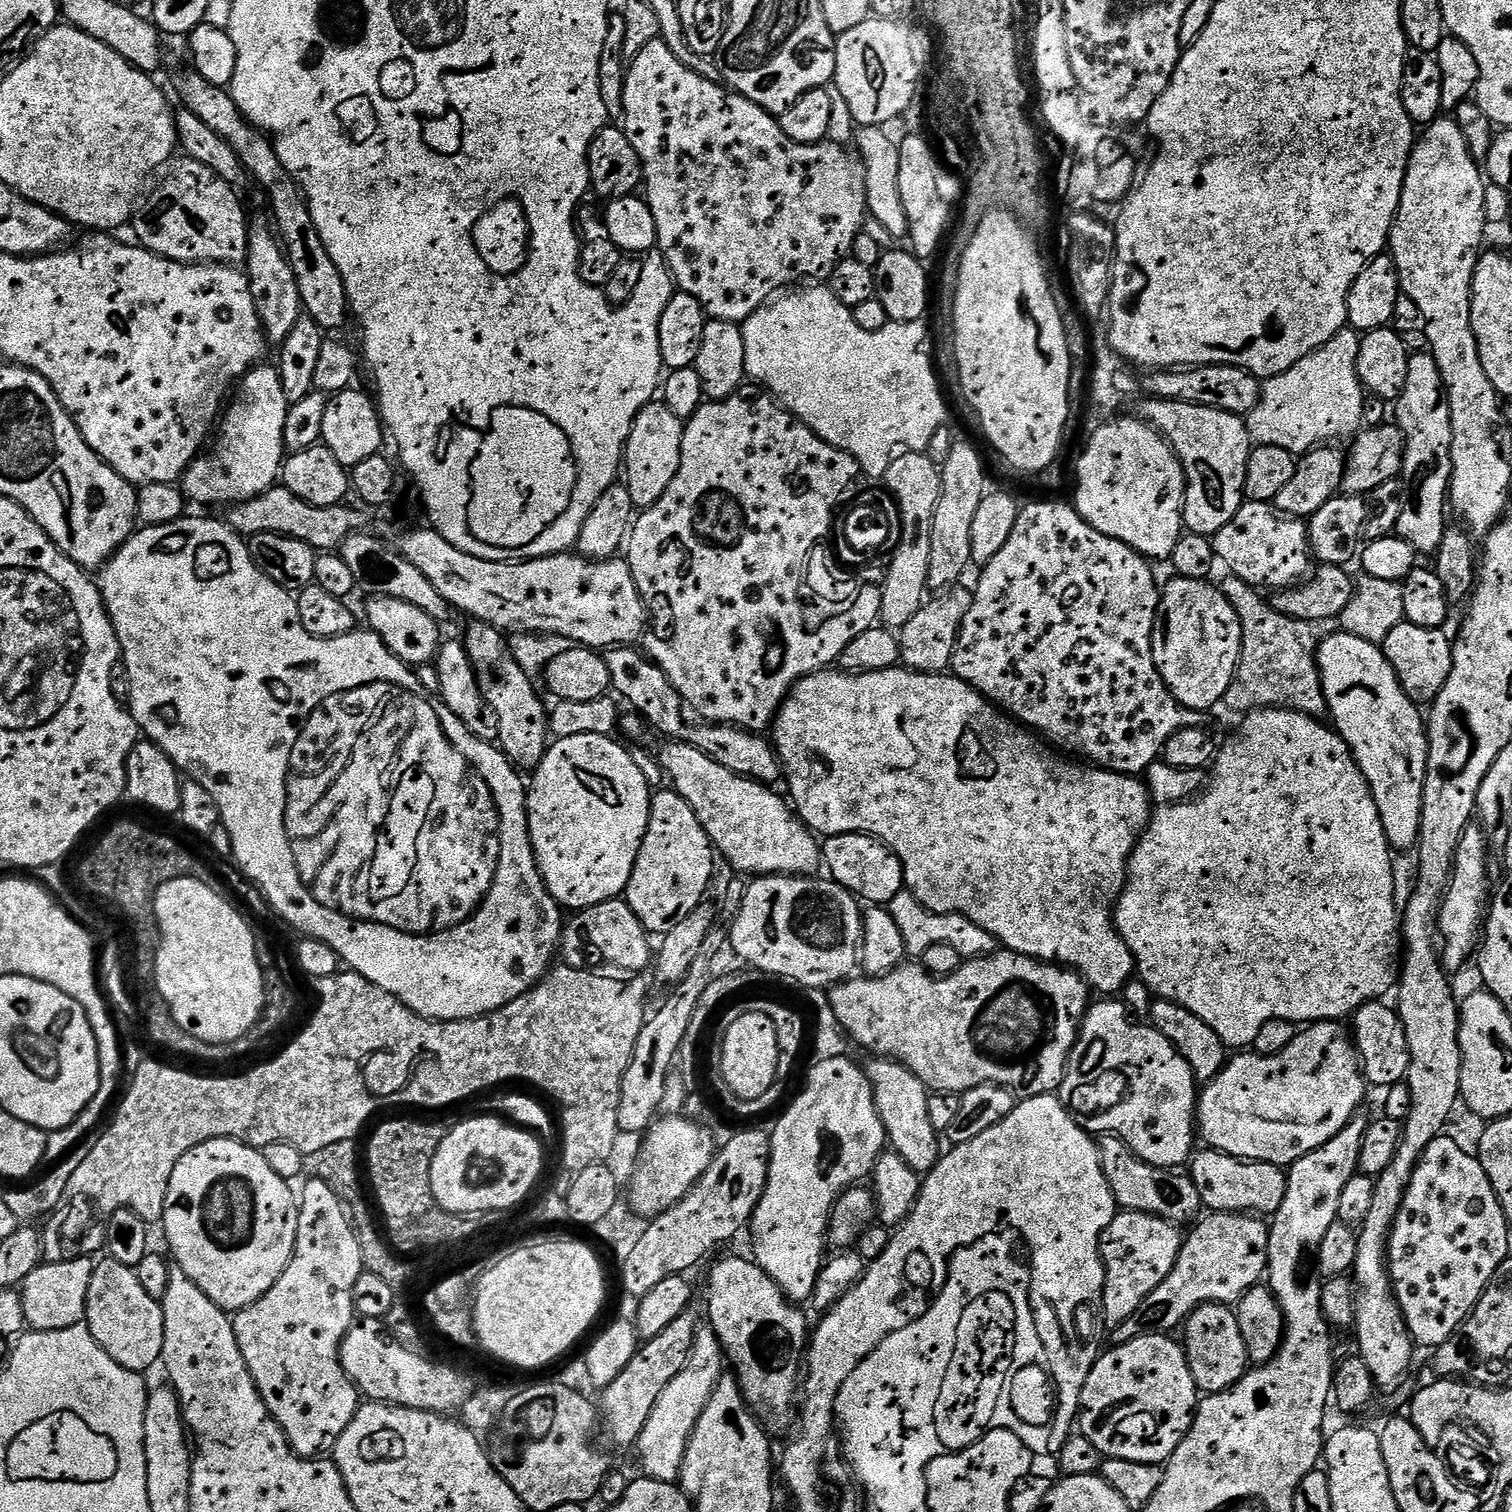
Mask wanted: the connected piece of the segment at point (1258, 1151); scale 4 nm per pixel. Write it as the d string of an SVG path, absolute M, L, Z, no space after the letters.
M1322 1020L1315 1024L1307 1025L1303 1030L1297 1031L1294 1042L1290 1042L1290 1046L1286 1046L1286 1050L1282 1050L1273 1056L1244 1055L1248 1054L1233 1055L1236 1057L1234 1057L1233 1060L1231 1057L1231 1059L1225 1063L1224 1068L1217 1074L1216 1079L1207 1081L1207 1083L1199 1089L1198 1099L1196 1101L1198 1136L1203 1143L1204 1140L1208 1143L1205 1145L1207 1145L1209 1149L1223 1152L1225 1156L1235 1156L1238 1160L1257 1160L1263 1164L1291 1166L1298 1158L1310 1154L1310 1150L1318 1150L1318 1146L1330 1142L1330 1138L1334 1138L1334 1134L1338 1134L1338 1130L1342 1130L1342 1126L1349 1124L1353 1116L1361 1111L1360 1103L1364 1100L1366 1081L1360 1066L1360 1055L1356 1053L1356 1046L1349 1029L1345 1027L1343 1023Z

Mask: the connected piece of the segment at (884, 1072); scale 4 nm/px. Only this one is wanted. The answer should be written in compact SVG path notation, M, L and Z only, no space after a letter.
M872 1058L869 1061L869 1064L866 1064L868 1081L891 1151L897 1152L906 1162L906 1166L910 1166L914 1171L921 1174L931 1172L942 1155L942 1136L930 1123L930 1089L905 1064L900 1064L897 1060Z

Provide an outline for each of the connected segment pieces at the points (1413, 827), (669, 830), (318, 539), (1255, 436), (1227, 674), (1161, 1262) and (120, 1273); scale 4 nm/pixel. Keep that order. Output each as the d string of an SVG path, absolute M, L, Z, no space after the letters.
M1341 630L1335 632L1325 640L1323 637L1316 650L1328 716L1370 786L1388 844L1397 853L1415 849L1420 839L1428 769L1425 717L1399 684L1379 643Z
M675 790L657 791L652 797L650 806L650 822L646 834L642 838L642 846L638 850L638 858L634 862L634 870L630 874L626 899L630 910L642 922L644 931L649 934L663 934L674 930L690 910L705 903L708 883L712 880L712 856L714 849L702 822L694 814L694 810Z
M275 486L248 501L231 505L227 509L226 523L245 538L251 538L258 534L278 534L306 542L311 548L317 550L336 550L346 542L346 538L350 538L365 527L363 514L356 508L347 508L346 505L347 503L341 502L334 506L314 506L310 502L298 498L298 494L294 494L290 489Z
M1346 326L1330 342L1326 342L1318 350L1306 354L1290 370L1277 376L1267 377L1260 389L1260 397L1246 417L1248 434L1257 445L1282 446L1282 450L1293 454L1311 452L1317 446L1327 445L1329 442L1340 442L1343 436L1352 438L1361 431L1365 423L1363 418L1363 404L1366 389L1360 383L1360 376L1356 373L1358 362L1358 346L1361 333Z
M1176 576L1163 585L1152 631L1152 653L1158 674L1183 708L1207 713L1223 701L1240 665L1241 646L1238 614L1215 583Z
M1117 1211L1115 1218L1106 1226L1104 1233L1100 1235L1100 1257L1104 1260L1104 1314L1103 1321L1109 1329L1118 1327L1126 1318L1142 1306L1142 1302L1159 1286L1174 1270L1174 1262L1180 1253L1182 1232L1177 1225L1170 1220L1163 1220L1157 1216L1151 1216L1145 1212Z
M104 1258L101 1264L97 1263L92 1270L90 1290L86 1294L86 1310L84 1320L88 1325L90 1334L118 1362L118 1366L126 1366L126 1370L134 1370L141 1374L147 1373L147 1368L152 1368L161 1363L162 1342L164 1341L164 1309L161 1301L150 1298L142 1282L138 1282L135 1268L127 1268L111 1258Z

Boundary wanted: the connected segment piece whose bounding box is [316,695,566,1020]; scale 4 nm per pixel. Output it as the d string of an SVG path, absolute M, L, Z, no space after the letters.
M432 695L432 704L442 715L441 723L450 746L454 746L458 754L466 756L472 768L482 774L482 782L490 786L490 794L494 794L494 802L498 806L502 854L498 858L499 877L490 889L491 897L487 904L481 906L475 920L468 920L468 926L460 928L460 932L452 932L452 936L439 934L428 941L408 940L408 936L396 936L396 932L388 932L388 928L364 928L363 922L352 924L349 919L342 918L341 913L334 911L330 914L332 924L316 924L316 939L320 937L320 932L324 932L324 942L339 954L341 961L351 971L374 982L374 986L382 986L382 990L394 994L394 998L401 1000L419 1016L426 1016L429 1020L469 1020L514 1002L514 998L526 994L544 979L546 970L553 967L552 955L557 955L566 920L560 917L562 909L556 899L544 889L544 880L536 865L536 855L528 833L526 784L520 781L521 773L495 743L478 739L444 705L439 695Z

